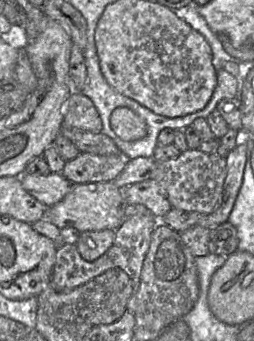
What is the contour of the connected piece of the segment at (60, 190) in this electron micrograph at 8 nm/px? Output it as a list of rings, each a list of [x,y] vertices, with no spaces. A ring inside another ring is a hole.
[[[23,173],[20,180],[22,187],[48,208],[61,201],[73,185],[61,173],[45,176]]]

